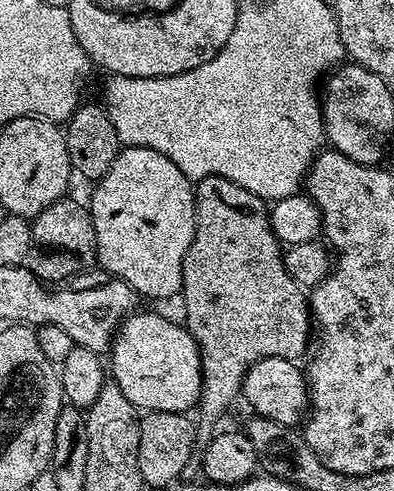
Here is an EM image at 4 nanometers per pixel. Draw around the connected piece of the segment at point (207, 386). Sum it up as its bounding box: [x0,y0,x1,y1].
[180,175,311,437]

